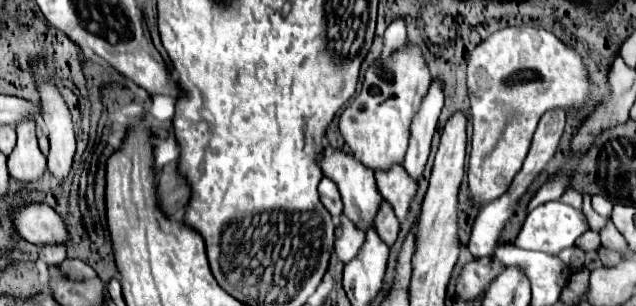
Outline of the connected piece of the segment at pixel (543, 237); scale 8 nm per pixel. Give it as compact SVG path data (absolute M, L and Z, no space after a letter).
M557 200L557 202L541 204L539 208L535 208L527 216L527 220L525 220L519 236L515 238L515 244L519 248L525 248L525 250L539 250L539 252L545 252L545 254L557 254L563 248L573 246L575 240L585 230L589 230L589 224L587 224L587 218L583 216L583 212L575 210L573 206L567 206L567 204L563 204L563 202Z

